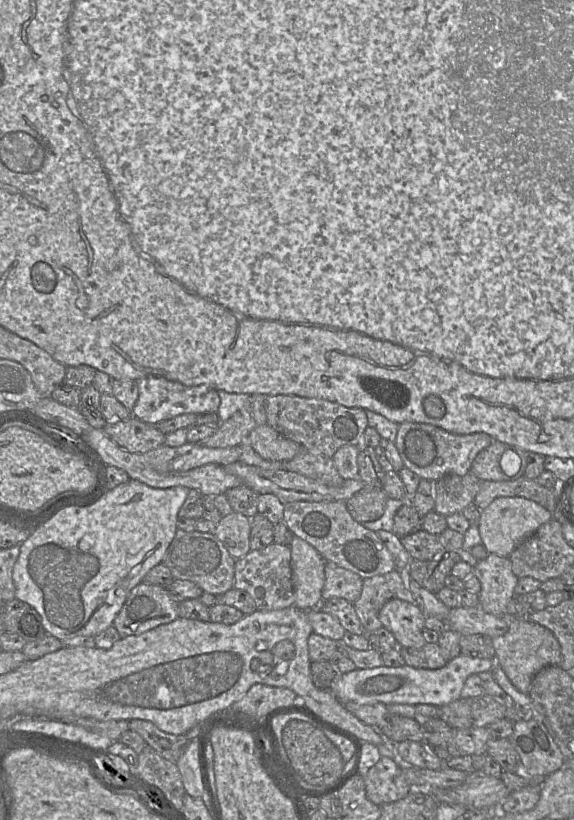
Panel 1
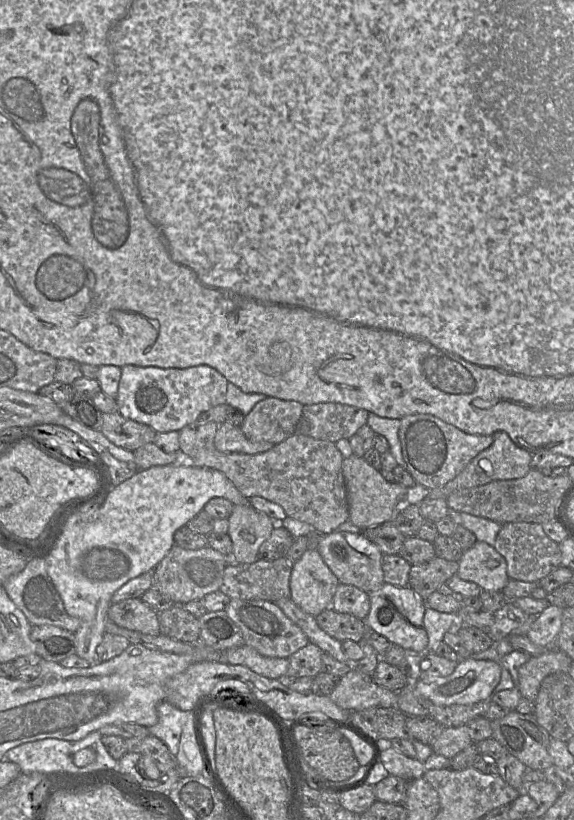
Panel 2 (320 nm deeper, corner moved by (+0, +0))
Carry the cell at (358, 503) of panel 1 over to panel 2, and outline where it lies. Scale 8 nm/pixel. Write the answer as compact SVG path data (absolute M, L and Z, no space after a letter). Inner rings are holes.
M495 432L492 437L493 442L488 448L478 453L451 481L429 490L425 498L446 498L460 489L481 486L495 480L510 480L525 476L531 469L531 453L515 445L505 432Z

